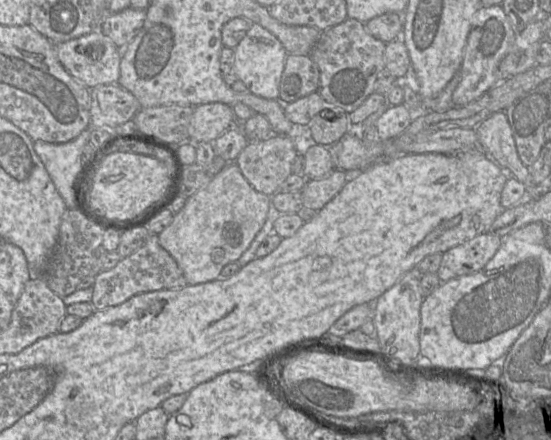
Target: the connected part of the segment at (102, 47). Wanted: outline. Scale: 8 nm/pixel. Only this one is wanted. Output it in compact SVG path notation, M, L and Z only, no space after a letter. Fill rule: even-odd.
M93 31L79 38L62 43L53 43L57 57L63 67L88 88L98 85L117 84L120 77L122 49L119 49L100 31Z

